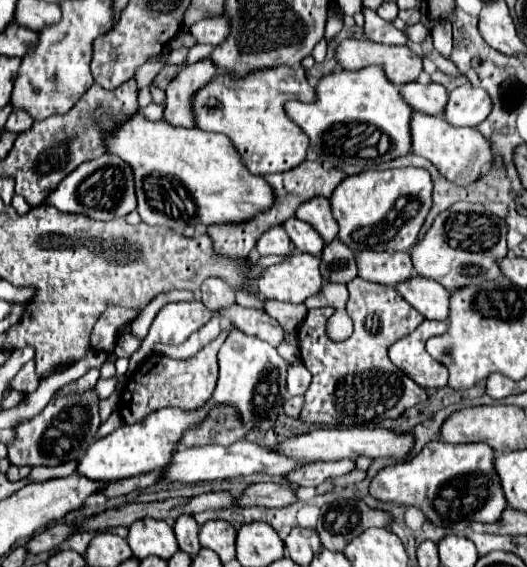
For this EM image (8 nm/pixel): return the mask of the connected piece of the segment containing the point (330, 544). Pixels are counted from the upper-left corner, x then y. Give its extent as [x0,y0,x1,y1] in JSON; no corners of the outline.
[317,499,393,551]

